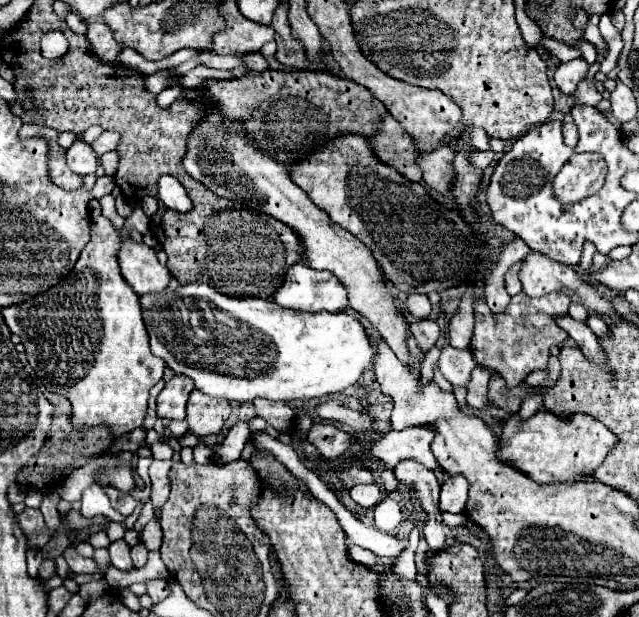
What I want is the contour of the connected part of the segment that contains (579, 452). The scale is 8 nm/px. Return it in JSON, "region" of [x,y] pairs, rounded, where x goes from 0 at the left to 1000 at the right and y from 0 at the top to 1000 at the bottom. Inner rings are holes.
{"region":[[[842,666],[826,681],[798,674],[789,681],[789,703],[782,710],[782,742],[795,752],[820,762],[833,778],[845,784],[892,784],[901,778],[926,775],[926,765],[948,746],[958,726],[964,726],[967,710],[933,677],[903,669],[890,677],[876,677],[859,666]]]}

